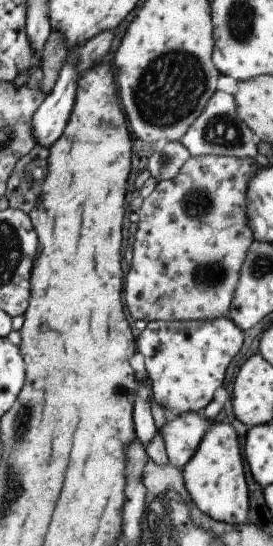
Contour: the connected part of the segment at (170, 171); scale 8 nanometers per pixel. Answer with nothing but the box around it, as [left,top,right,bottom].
[147,140,188,181]

